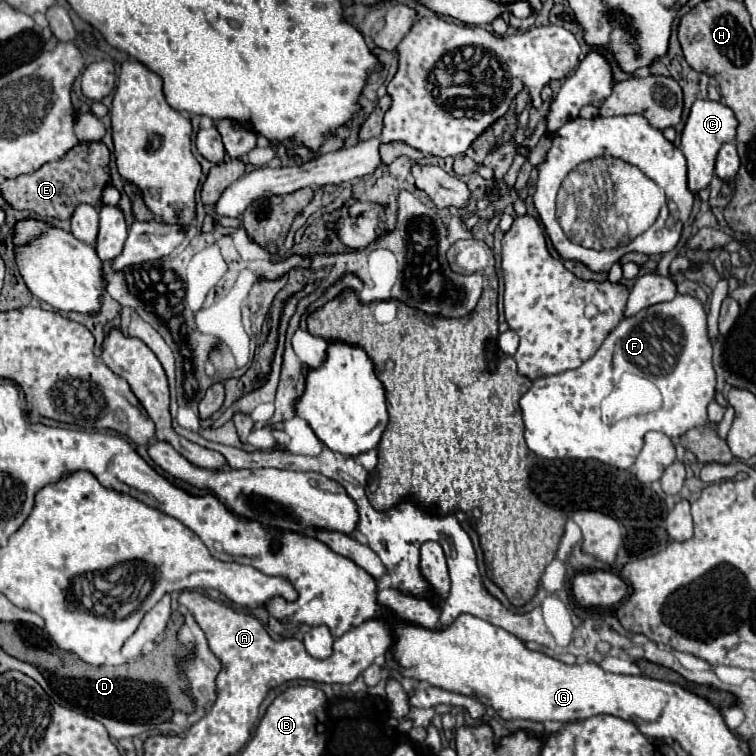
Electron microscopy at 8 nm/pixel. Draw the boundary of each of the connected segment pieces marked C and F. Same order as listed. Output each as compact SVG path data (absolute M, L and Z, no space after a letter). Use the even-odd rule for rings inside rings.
M697 100L691 106L691 114L687 118L687 124L681 136L681 152L687 158L691 192L699 192L709 186L711 178L715 176L715 156L727 140L735 140L735 134L737 134L737 118L729 106L713 100Z
M677 294L671 302L661 302L631 318L623 318L595 356L579 368L535 380L527 394L521 396L519 408L525 422L525 442L537 458L599 460L613 468L627 470L637 460L647 432L657 430L669 438L683 436L687 430L707 422L707 406L713 400L715 370L711 364L707 312L697 298ZM655 314L659 314L659 318L655 318ZM657 332L661 332L663 338ZM623 372L641 374L655 382L663 394L663 406L655 414L633 416L631 422L607 426L601 420L599 404L619 384Z

